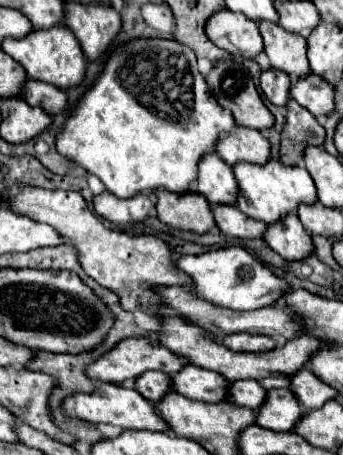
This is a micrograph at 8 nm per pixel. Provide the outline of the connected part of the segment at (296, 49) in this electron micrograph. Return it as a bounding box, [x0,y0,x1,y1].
[257,22,309,76]

